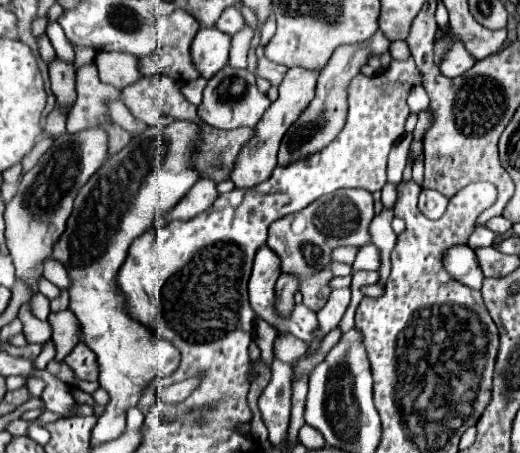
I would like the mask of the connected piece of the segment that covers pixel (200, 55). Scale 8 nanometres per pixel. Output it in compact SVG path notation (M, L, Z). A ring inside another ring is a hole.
M200 28L192 42L192 60L200 70L200 76L212 78L228 62L232 36L218 28Z

